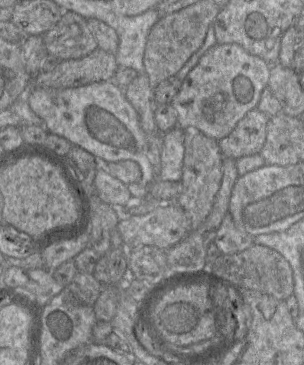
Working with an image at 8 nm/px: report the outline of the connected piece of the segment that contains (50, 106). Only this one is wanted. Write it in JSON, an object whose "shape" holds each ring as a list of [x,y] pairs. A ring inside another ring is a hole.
{"shape":[[[114,81],[94,82],[73,88],[30,87],[23,98],[32,111],[44,121],[49,133],[65,138],[72,145],[81,147],[103,162],[136,162],[141,171],[141,178],[138,182],[128,184],[127,189],[133,199],[138,198],[138,194],[148,197],[149,186],[154,181],[154,171],[147,157],[147,138],[140,126],[138,114],[126,99],[123,88]]]}

